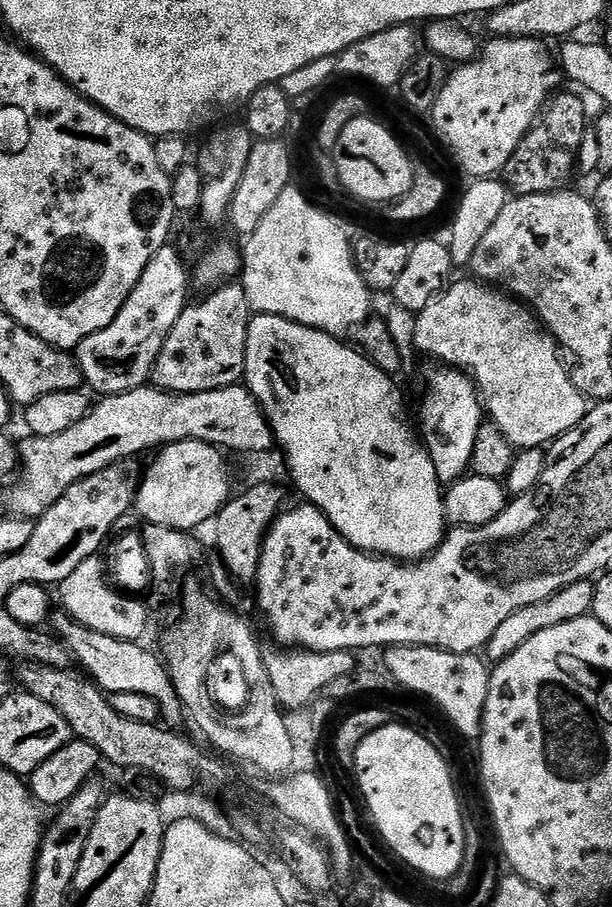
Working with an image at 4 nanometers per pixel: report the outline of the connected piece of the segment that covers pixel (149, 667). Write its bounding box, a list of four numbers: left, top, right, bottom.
[54,614,186,726]

